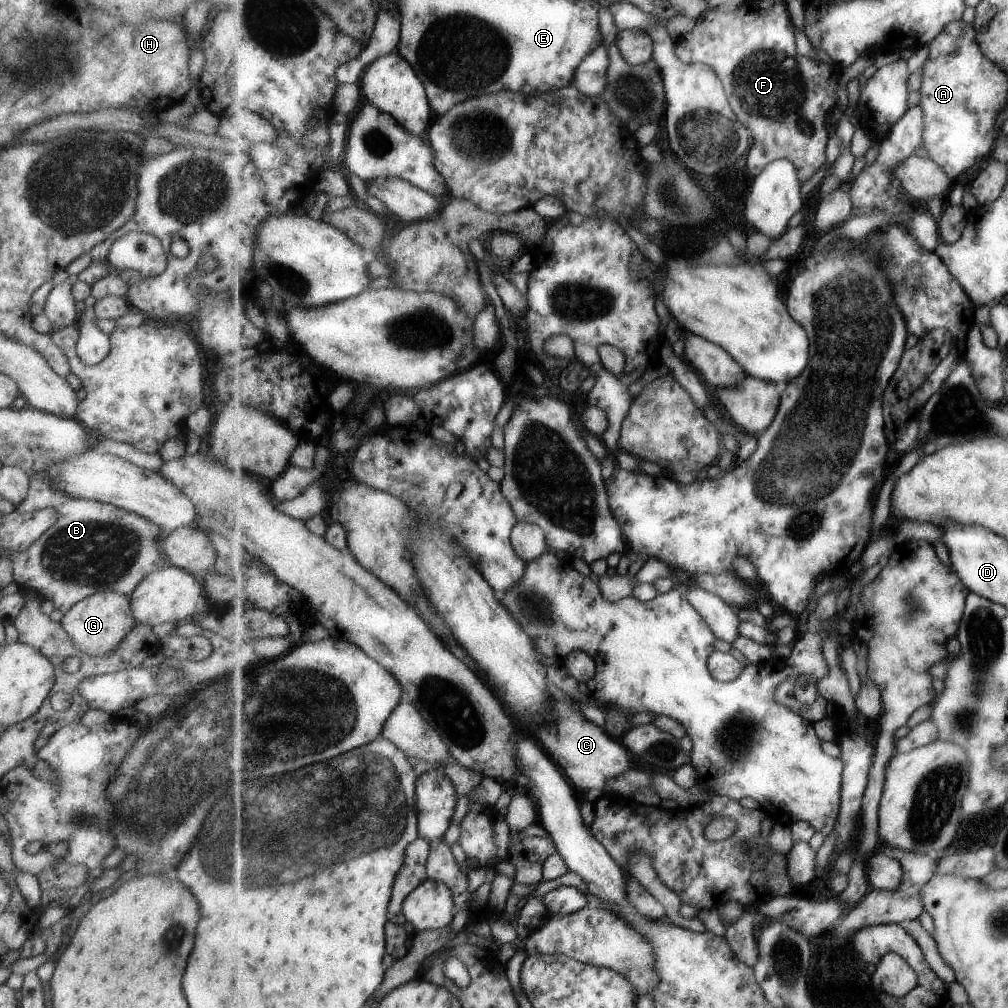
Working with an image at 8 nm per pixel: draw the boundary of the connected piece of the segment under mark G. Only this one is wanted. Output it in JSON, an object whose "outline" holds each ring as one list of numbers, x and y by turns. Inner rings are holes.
{"outline":[[101,591,82,598,65,611,60,620,73,646,92,657,100,657,111,652,131,630,134,622,129,599,115,591]]}

